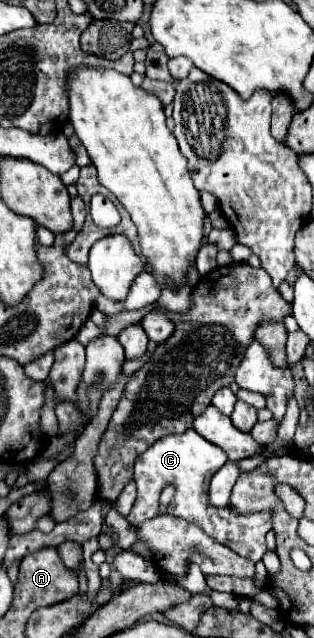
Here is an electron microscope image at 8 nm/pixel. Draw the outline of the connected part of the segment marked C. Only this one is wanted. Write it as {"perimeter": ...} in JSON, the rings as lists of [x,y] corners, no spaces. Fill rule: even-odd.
{"perimeter":[[[187,430],[185,434],[169,434],[157,440],[151,450],[143,452],[135,462],[135,484],[137,484],[137,500],[133,504],[127,520],[131,524],[139,524],[147,518],[159,516],[159,496],[161,490],[169,484],[175,486],[175,494],[165,514],[183,518],[187,522],[195,522],[201,526],[211,538],[229,546],[235,554],[259,562],[265,554],[265,536],[272,529],[272,516],[268,512],[253,513],[249,516],[233,514],[229,508],[217,508],[209,502],[209,482],[213,474],[225,466],[227,454],[219,450],[215,444],[205,442],[195,430]]]}

